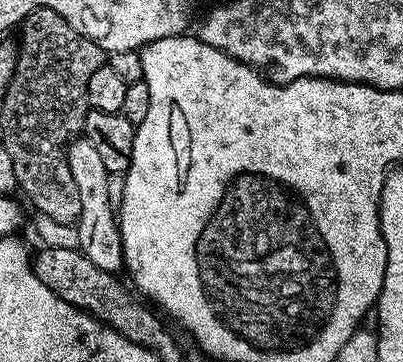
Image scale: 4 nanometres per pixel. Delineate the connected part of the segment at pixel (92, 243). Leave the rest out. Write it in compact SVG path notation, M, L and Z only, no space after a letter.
M85 135L79 136L66 146L66 158L72 171L72 180L76 182L76 191L80 191L82 210L76 222L77 248L81 249L88 259L92 259L92 263L96 263L100 271L117 274L123 268L124 262L122 260L122 236L118 230L116 209L108 191L108 179L111 174L100 160L96 147L92 147L92 143Z

